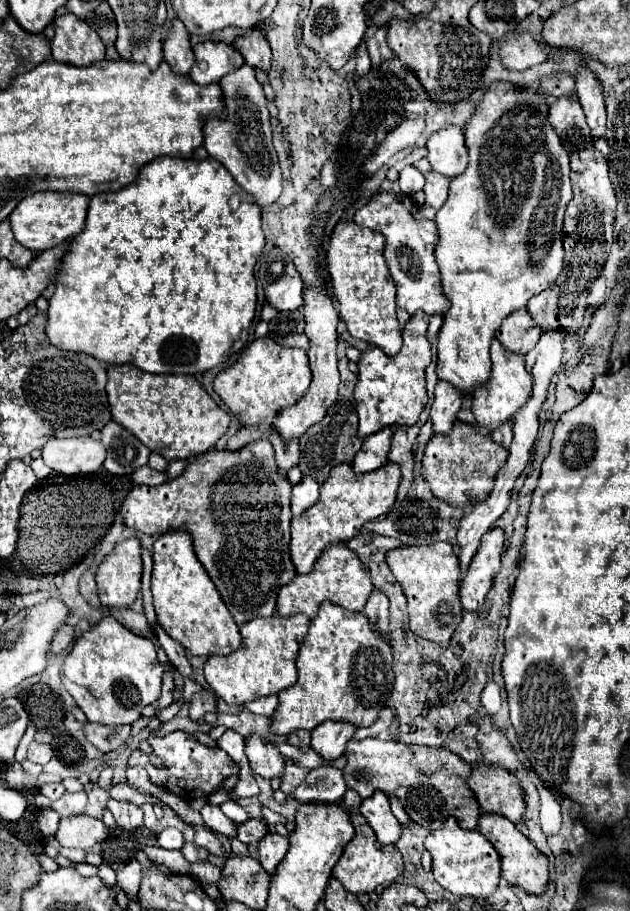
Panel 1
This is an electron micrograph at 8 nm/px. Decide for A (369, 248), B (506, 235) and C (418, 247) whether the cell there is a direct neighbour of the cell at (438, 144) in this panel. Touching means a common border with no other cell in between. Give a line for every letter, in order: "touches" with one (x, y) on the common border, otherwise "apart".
A: apart
B: touches (467, 155)
C: apart

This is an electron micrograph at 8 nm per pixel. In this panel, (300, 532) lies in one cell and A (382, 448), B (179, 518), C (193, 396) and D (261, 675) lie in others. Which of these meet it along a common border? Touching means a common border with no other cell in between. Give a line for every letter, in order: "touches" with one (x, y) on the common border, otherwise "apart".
A: touches (366, 472)
B: touches (288, 546)
C: apart
D: apart

